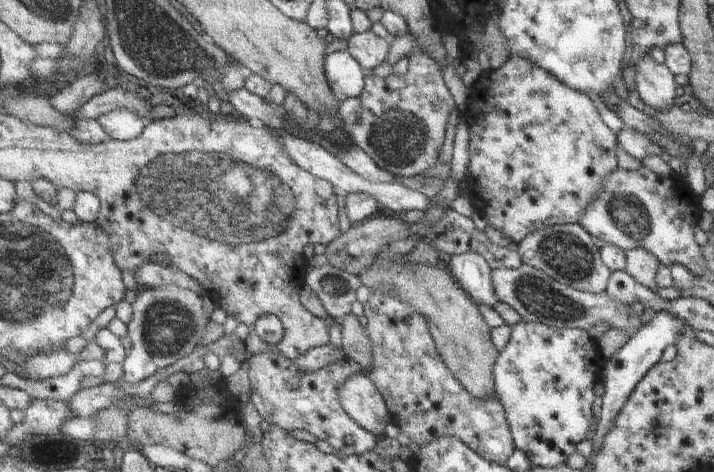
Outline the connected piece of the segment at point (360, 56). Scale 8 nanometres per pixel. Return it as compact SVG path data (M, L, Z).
M375 32L354 33L348 41L347 51L356 58L364 69L375 70L389 56L390 42L379 38Z

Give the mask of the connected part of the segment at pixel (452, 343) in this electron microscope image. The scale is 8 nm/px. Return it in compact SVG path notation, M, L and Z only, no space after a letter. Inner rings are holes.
M387 246L367 273L359 277L360 282L368 288L383 285L386 291L397 291L428 320L441 359L467 392L477 399L497 396L494 369L500 353L493 343L492 329L481 316L477 304L449 274L446 266L409 265L404 258L391 253Z

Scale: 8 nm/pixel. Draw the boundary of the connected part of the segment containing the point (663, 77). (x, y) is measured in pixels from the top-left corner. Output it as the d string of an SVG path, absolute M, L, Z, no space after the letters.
M647 54L634 69L636 91L643 105L657 111L673 109L673 99L676 98L674 91L677 85L664 64L657 64Z

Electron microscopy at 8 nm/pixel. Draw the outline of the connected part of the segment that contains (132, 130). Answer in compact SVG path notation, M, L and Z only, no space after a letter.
M126 107L117 108L115 111L99 116L96 120L109 134L110 139L117 141L138 138L147 126L145 118L139 117Z

